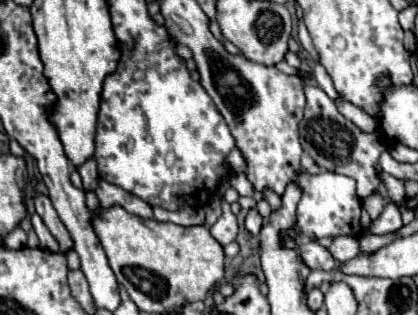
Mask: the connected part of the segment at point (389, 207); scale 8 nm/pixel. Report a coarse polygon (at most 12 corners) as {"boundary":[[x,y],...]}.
{"boundary":[[386,203],[382,213],[372,221],[374,235],[402,227],[398,207]]}

